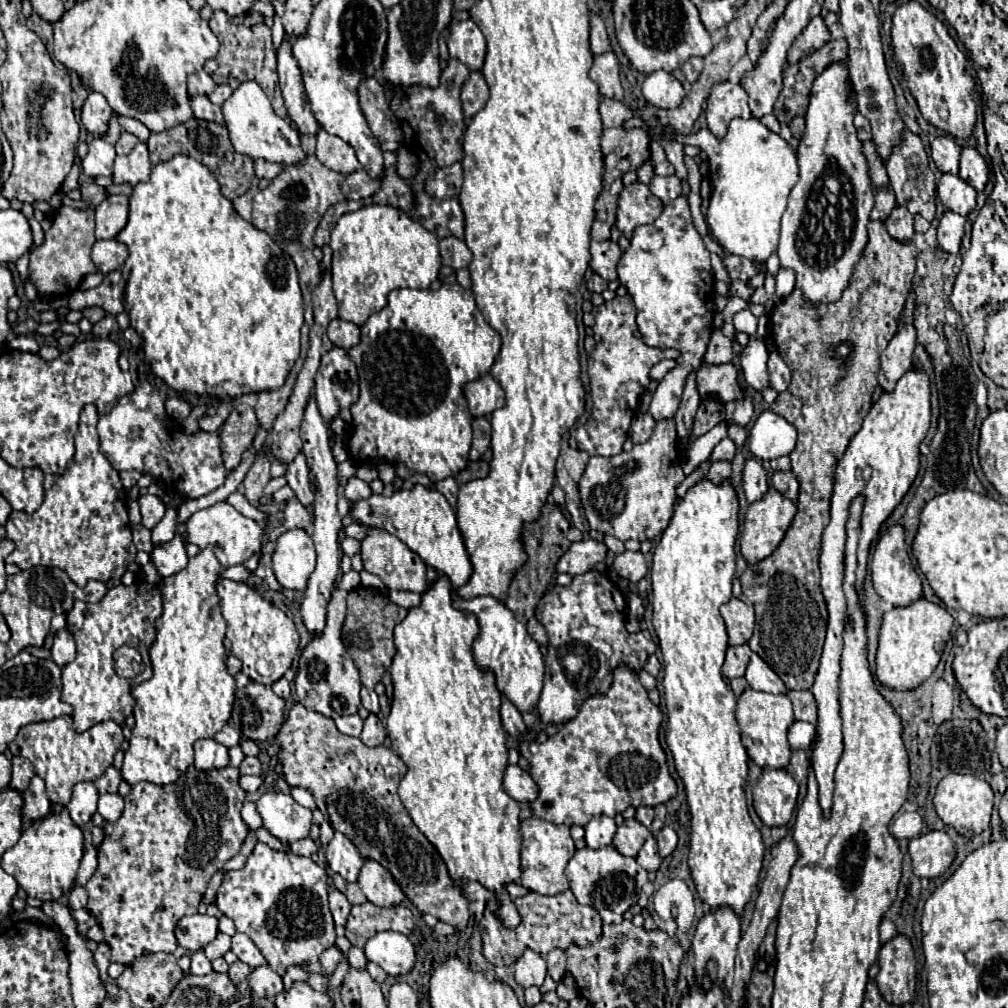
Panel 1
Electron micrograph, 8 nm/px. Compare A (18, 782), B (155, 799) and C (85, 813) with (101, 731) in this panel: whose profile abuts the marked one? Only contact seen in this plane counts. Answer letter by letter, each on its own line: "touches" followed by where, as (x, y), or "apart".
A: touches (29, 760)
B: apart
C: touches (74, 786)

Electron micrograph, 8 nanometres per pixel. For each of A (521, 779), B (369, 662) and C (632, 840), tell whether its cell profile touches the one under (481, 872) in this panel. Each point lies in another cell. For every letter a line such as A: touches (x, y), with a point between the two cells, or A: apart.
A: touches (505, 789)
B: touches (393, 638)
C: apart

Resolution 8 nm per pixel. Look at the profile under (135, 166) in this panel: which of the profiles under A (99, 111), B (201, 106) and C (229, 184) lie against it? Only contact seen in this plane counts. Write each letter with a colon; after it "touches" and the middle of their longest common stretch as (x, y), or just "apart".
A: apart
B: apart
C: touches (148, 153)

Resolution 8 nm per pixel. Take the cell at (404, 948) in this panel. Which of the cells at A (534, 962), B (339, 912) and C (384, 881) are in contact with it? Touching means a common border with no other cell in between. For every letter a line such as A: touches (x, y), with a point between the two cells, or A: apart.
A: apart
B: apart
C: apart

